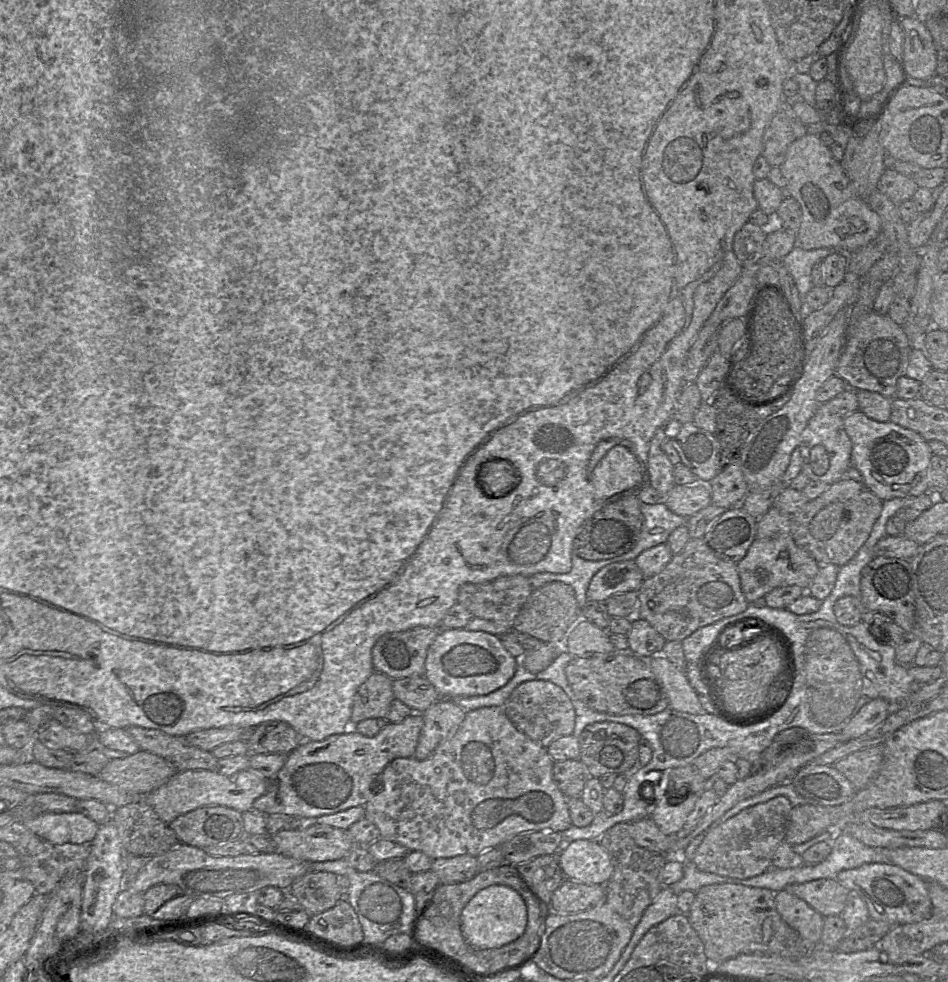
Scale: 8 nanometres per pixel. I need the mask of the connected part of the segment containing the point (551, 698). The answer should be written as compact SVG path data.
M547 680L521 683L512 691L502 708L518 730L546 748L554 740L571 735L574 730L576 713L571 699L562 688Z

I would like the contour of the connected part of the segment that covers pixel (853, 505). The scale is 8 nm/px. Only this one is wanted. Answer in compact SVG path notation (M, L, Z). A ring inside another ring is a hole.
M842 478L790 515L790 535L819 565L844 566L868 539L882 507L883 501L862 481Z

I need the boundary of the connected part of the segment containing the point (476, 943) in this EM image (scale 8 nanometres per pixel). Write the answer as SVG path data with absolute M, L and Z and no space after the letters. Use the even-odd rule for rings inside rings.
M491 885L476 893L461 913L461 931L472 947L487 950L517 940L525 931L527 907L521 895L505 885Z

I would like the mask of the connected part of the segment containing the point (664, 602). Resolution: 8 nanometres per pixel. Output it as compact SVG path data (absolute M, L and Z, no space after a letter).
M690 538L684 549L673 555L660 573L644 579L637 594L638 604L632 618L646 620L666 641L682 641L697 629L742 613L749 606L741 589L737 564L718 558L703 538Z

